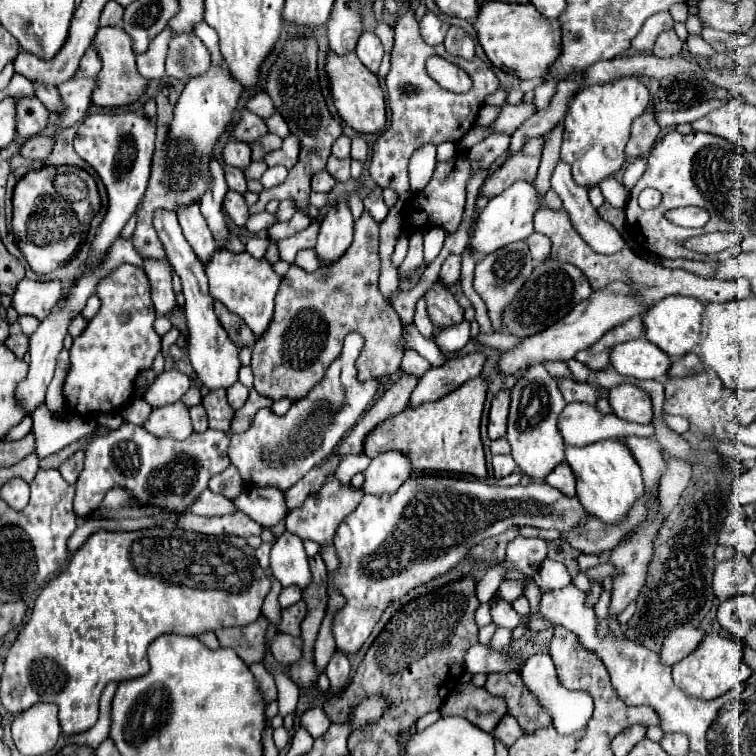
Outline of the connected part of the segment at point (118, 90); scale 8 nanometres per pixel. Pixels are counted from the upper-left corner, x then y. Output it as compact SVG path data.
M114 26L114 28L98 28L92 46L96 50L96 54L102 60L102 70L96 76L96 88L92 92L92 104L102 106L102 108L118 108L118 106L126 106L132 104L134 100L138 100L142 96L142 92L146 90L146 80L136 72L136 54L132 52L132 40L126 32L122 32L122 28Z

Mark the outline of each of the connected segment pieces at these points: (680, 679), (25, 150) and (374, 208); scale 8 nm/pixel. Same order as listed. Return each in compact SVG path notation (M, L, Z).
M708 634L704 638L704 644L700 644L698 652L692 652L692 656L686 656L684 660L672 666L674 684L680 690L684 690L688 696L700 698L700 700L718 698L728 690L732 690L734 686L738 686L740 682L748 680L748 676L752 676L752 668L744 662L742 644L718 634Z
M36 134L22 144L20 154L28 160L46 160L48 154L52 152L52 146L54 146L52 138L48 138L46 134Z
M376 188L363 199L364 208L370 212L376 222L382 222L388 214L388 208L382 200L382 188Z

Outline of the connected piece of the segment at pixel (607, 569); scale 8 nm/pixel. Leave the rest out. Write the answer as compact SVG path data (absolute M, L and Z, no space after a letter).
M601 563L585 572L590 580L594 580L599 584L602 584L606 577L612 577L618 573L618 569L610 563Z

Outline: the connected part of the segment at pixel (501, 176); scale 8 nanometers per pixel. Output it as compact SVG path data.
M540 138L528 140L522 150L512 154L500 168L496 168L486 178L486 182L480 188L480 194L494 198L496 194L504 192L510 184L518 180L534 182L538 166L540 166L540 158L542 158L542 148L544 148L544 140Z

